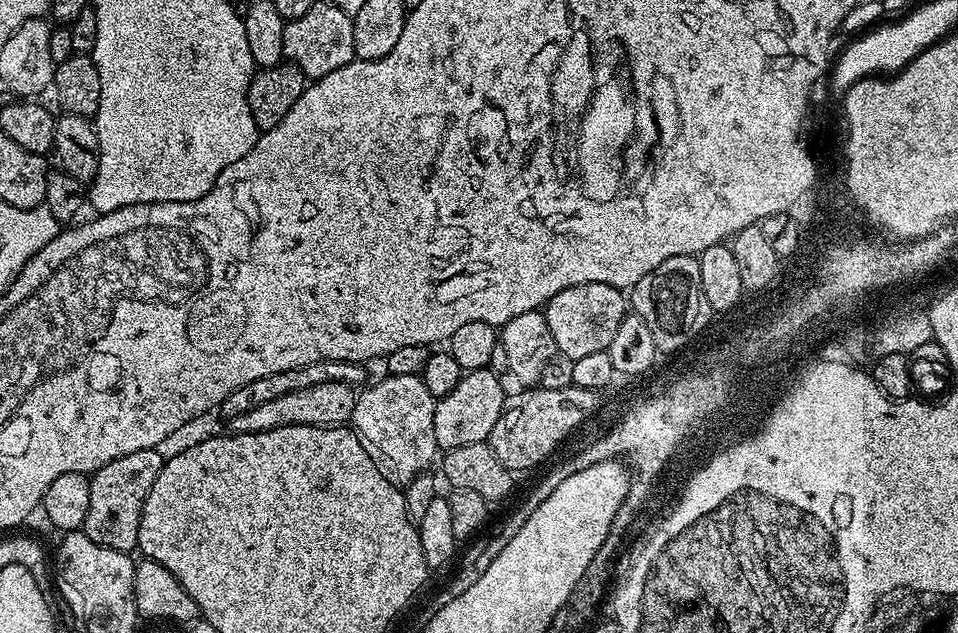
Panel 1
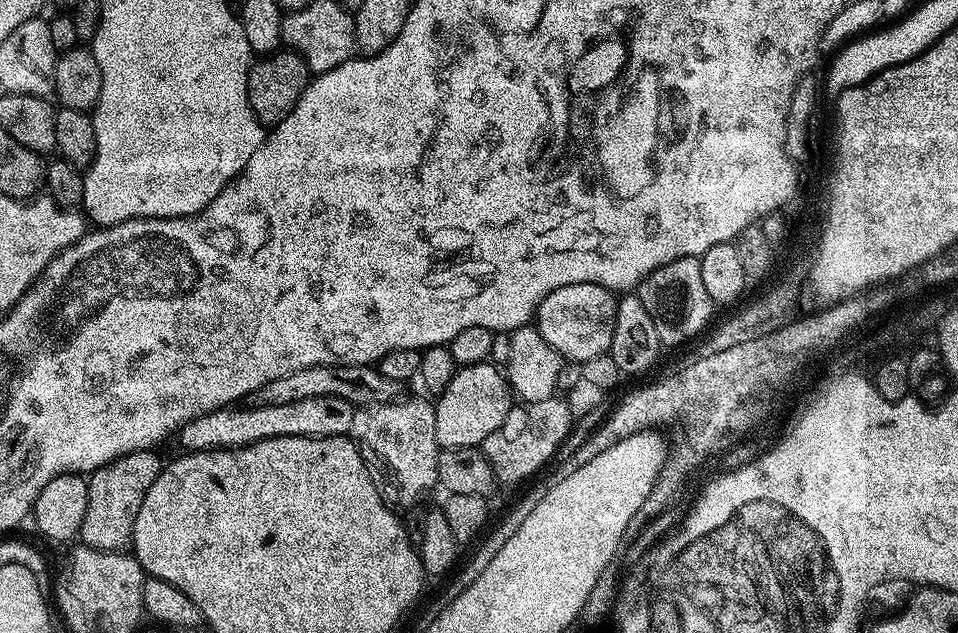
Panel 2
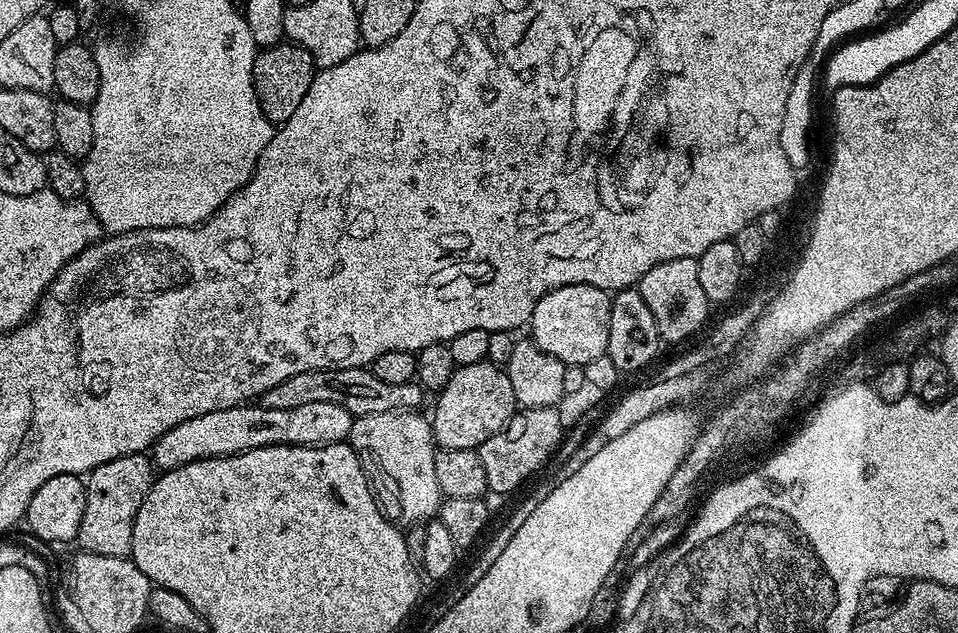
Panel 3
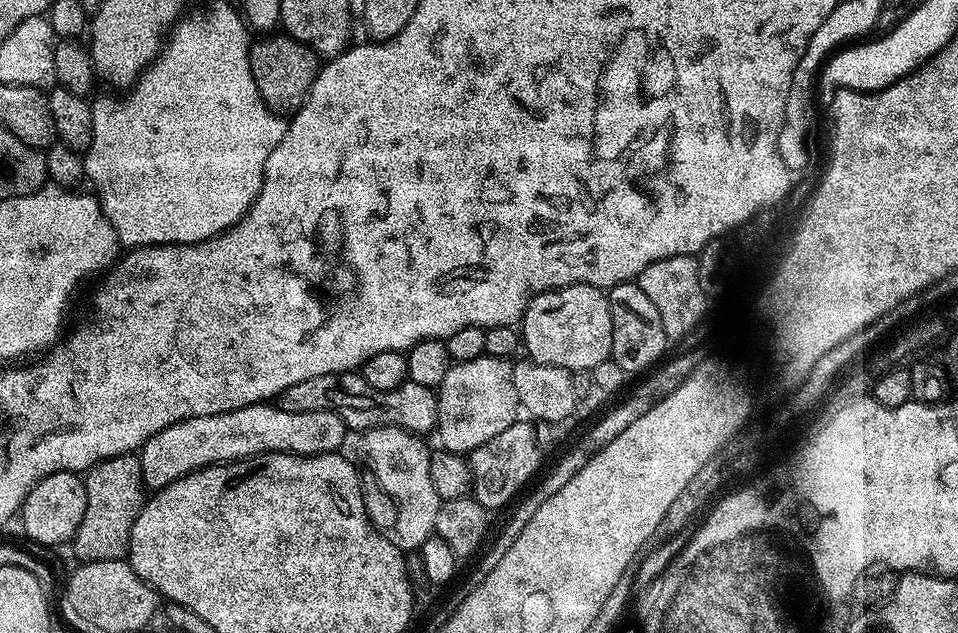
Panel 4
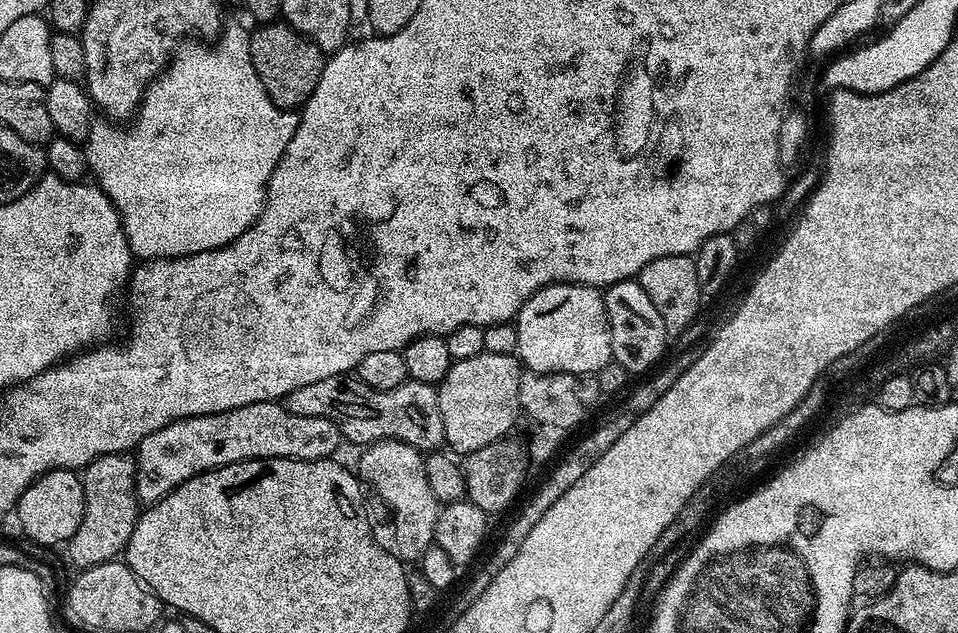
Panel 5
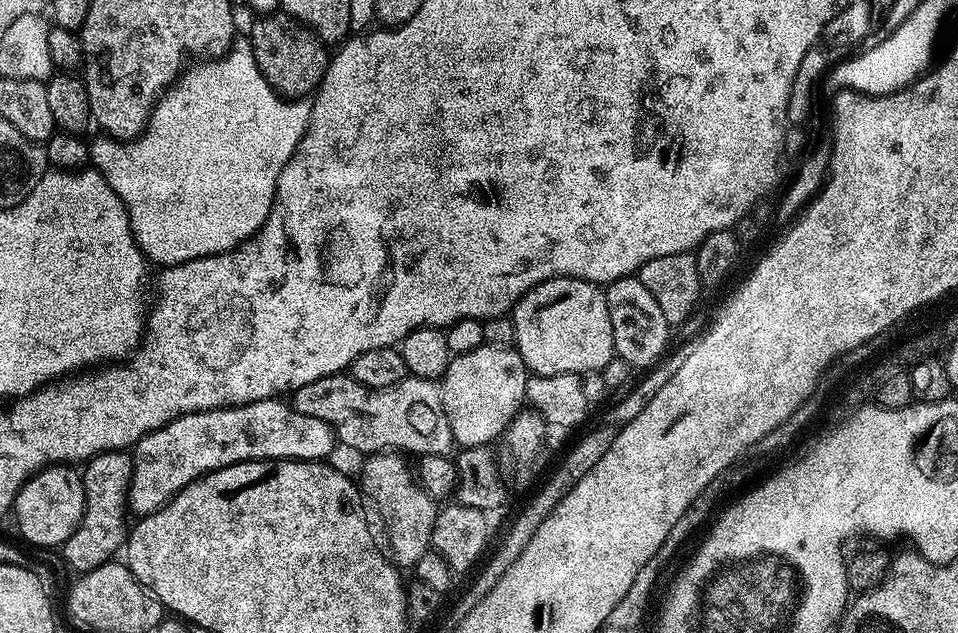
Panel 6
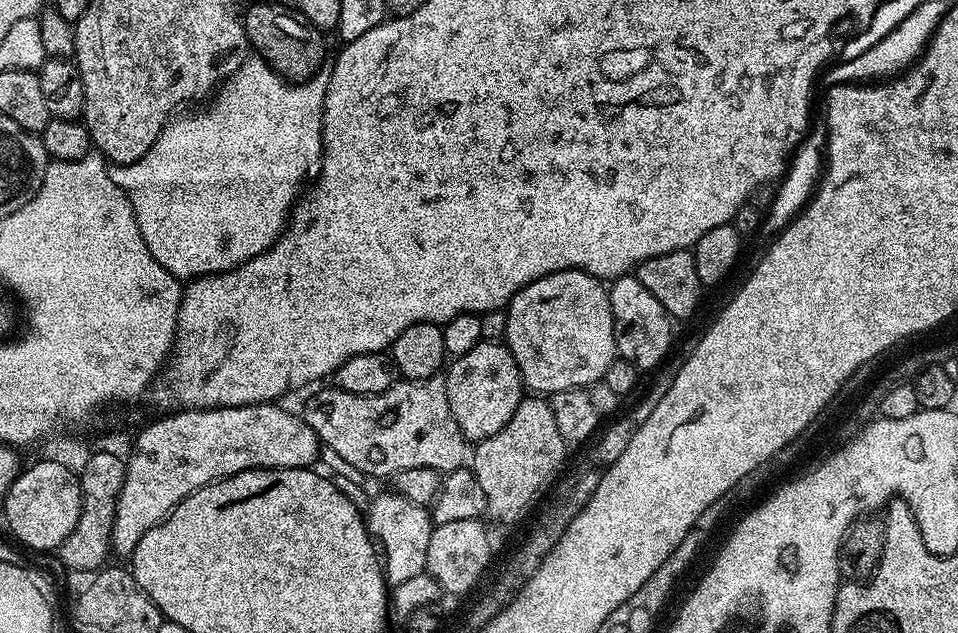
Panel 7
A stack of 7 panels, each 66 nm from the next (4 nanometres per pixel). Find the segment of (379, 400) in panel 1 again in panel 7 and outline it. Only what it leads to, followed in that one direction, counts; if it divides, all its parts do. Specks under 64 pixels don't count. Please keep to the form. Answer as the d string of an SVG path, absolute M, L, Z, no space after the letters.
M382 492L371 500L368 512L366 510L366 522L383 552L385 579L389 585L395 586L427 569L426 553L434 522L425 505L412 503L400 493L389 492Z

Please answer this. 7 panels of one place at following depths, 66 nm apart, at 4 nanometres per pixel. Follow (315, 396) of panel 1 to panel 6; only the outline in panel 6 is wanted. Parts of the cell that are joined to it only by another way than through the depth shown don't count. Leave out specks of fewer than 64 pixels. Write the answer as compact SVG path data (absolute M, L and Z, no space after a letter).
M273 398L271 400L259 400L253 404L243 404L237 408L215 408L209 412L185 412L183 416L172 420L168 424L164 424L158 430L154 430L150 434L146 434L134 446L134 451L131 453L132 457L132 481L128 487L128 506L129 509L137 517L149 516L151 512L157 512L158 509L167 504L176 493L185 488L187 484L192 484L199 478L199 476L206 475L207 472L217 472L219 468L225 468L231 464L237 464L243 460L319 460L321 462L329 459L328 455L332 452L332 447L337 447L338 441L335 432L326 422L322 422L318 418L310 418L310 414L302 414L297 412L292 407L291 403L285 402L280 398Z

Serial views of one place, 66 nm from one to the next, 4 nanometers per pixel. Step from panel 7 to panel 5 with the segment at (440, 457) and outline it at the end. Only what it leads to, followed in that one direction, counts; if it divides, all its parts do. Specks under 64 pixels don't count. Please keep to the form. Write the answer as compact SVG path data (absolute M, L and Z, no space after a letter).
M345 374L322 378L322 382L310 382L310 386L298 386L298 390L285 396L282 403L290 414L334 418L340 425L341 437L361 446L369 446L378 440L401 440L419 450L436 450L444 444L442 414L436 393L433 385L410 379L394 390L374 390L357 380L355 375Z

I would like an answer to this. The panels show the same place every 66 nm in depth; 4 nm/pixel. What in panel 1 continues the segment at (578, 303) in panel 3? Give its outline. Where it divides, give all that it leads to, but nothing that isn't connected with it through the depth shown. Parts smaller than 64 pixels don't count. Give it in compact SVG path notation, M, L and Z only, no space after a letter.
M583 284L562 290L548 301L543 313L550 326L550 334L554 334L557 353L576 361L586 358L586 354L608 351L629 308L629 301L621 289L605 284Z

